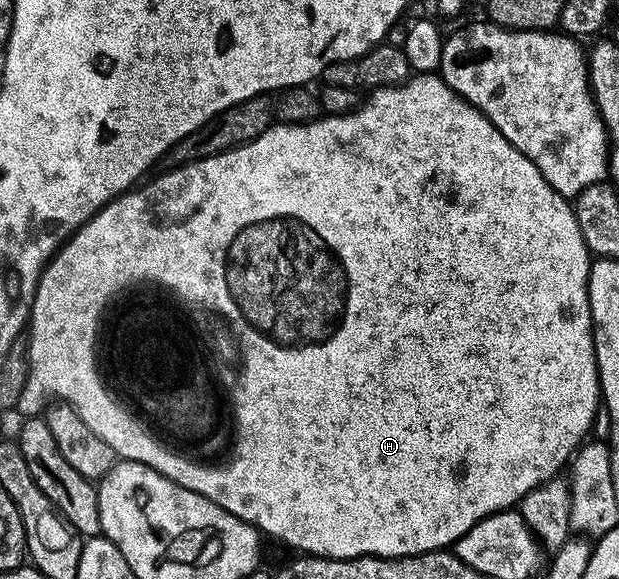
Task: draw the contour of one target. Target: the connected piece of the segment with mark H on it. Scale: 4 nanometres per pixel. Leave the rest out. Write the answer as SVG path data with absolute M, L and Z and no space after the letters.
M415 74L398 87L379 87L367 99L370 100L351 115L327 114L312 123L271 125L251 143L207 159L198 159L194 163L175 166L170 169L174 171L156 176L147 187L139 186L128 190L99 209L76 234L70 236L55 251L54 258L47 263L38 279L38 288L30 302L28 320L29 371L17 406L23 411L23 416L37 416L51 397L68 403L76 409L76 413L80 413L80 417L84 417L88 429L92 429L96 437L104 437L104 441L112 445L115 456L156 469L156 473L176 481L176 485L184 485L184 489L192 489L192 493L208 497L208 501L240 517L240 521L252 524L263 536L271 535L272 538L295 547L298 550L295 552L303 556L319 555L325 559L355 559L365 555L399 559L405 555L441 551L464 537L464 533L468 533L468 529L472 529L472 525L476 525L484 517L497 511L511 510L515 505L521 504L529 491L555 478L561 472L558 470L567 466L571 456L586 443L593 432L594 418L600 413L602 397L602 387L598 383L598 362L594 352L594 322L588 301L592 256L584 241L584 233L580 233L571 200L552 189L544 173L540 173L540 169L536 169L536 165L532 165L532 161L528 161L528 157L520 153L520 149L516 149L516 145L512 145L512 141L508 141L508 137L504 137L504 133L500 133L500 129L496 129L492 121L488 121L483 111L456 94L444 82L441 74Z

